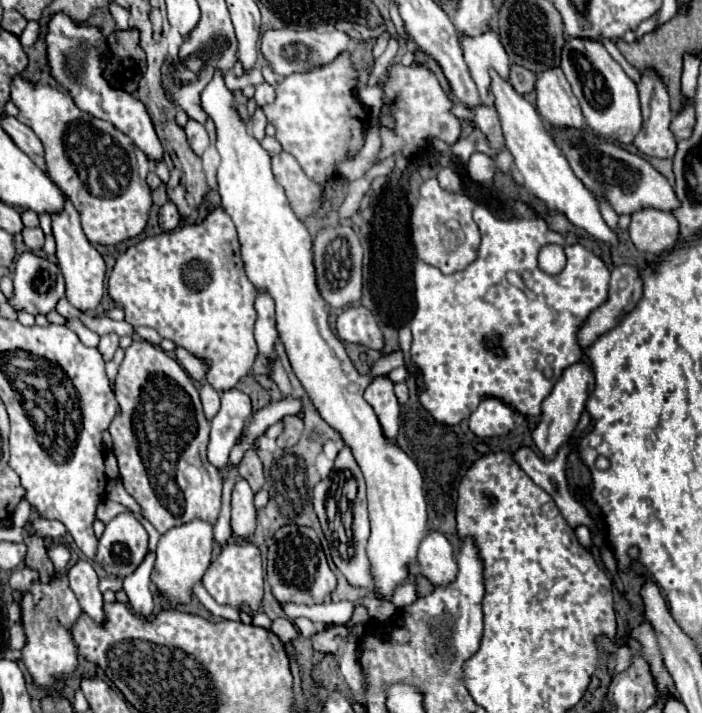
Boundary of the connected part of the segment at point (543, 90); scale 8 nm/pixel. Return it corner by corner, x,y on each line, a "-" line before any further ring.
548,68
536,78
536,108
552,126
584,128
580,104
560,68

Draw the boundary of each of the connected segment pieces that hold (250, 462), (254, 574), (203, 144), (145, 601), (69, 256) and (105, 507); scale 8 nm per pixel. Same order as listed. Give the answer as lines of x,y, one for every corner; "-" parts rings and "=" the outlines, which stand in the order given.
246,450
244,458
242,458
240,466
238,466
238,472
240,472
240,478
244,478
254,492
258,492
258,490
264,486
262,462
260,462
260,458
256,456
254,450
=
230,540
220,556
210,564
208,572
202,578
208,594
218,602
218,604
230,604
230,606
242,606
246,610
258,610
262,604
262,592
264,592
264,570
262,570
262,560
260,552
256,546
250,542
242,540
=
188,120
184,132
186,132
186,138
188,138
188,144
190,144
192,152
196,156
202,156
206,152
206,148
210,146
210,140
208,140
208,134
206,134
204,126
196,124
194,120
=
148,552
132,576
124,578
124,592
138,616
150,616
154,608
154,594
150,588
150,572
154,568
154,552
=
64,196
64,208
60,212
52,214
52,232
56,238
56,258
58,258
58,266
62,270
62,276
66,280
66,298
70,300
70,304
78,310
92,310
98,306
98,302
102,300
104,294
104,260
102,256
96,252
96,248
88,242
88,238
84,236
82,228
80,228
80,216
74,208
74,204
68,200
68,196
=
104,500
104,502
100,504
100,508
96,510
96,518
100,518
100,520
106,524
106,522
110,522
114,516
118,516
118,514
126,511
128,511
126,506
122,506
122,504
118,504
118,502
112,502
112,500

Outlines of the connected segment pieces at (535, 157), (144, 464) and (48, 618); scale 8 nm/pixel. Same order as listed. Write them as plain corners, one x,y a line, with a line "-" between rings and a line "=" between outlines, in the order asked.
494,70
490,72
490,78
492,78
494,106
496,106
500,122
502,122
504,144
506,144
508,152
514,156
516,168
524,178
524,186
528,190
532,190
540,200
544,200
550,208
564,212
572,224
588,230
588,234
592,234
596,240
604,240
606,244
616,246
618,238
616,238
614,230
610,230
604,224
600,210
598,210
598,200
574,176
574,172
568,166
568,162
564,160
564,156
560,156
550,132
544,128
536,108
524,96
520,96
508,80
502,80
=
134,340
128,346
124,362
118,368
114,388
122,412
112,420
108,432
114,440
114,452
120,466
120,480
130,492
130,496
134,496
136,502
142,506
142,516
148,518
160,534
168,532
170,528
182,526
194,518
200,518
214,526
222,504
222,478
218,470
206,462
210,422
202,412
200,396
192,384
192,378
164,350
158,350
146,340
=
54,546
48,550
48,556
54,562
54,578
48,584
38,582
38,572
30,568
18,568
10,576
10,586
14,590
22,590
22,620
26,630
26,646
22,648
22,662
32,674
34,682
44,686
48,692
56,692
62,684
54,678
54,674
70,674
76,668
76,648
72,642
70,628
74,620
80,616
82,608
68,586
66,580
66,564
70,558
70,550
66,546

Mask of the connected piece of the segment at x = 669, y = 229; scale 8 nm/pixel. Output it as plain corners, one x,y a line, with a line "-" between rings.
644,208
632,214
630,240
640,252
660,254
678,240
678,222
670,212

